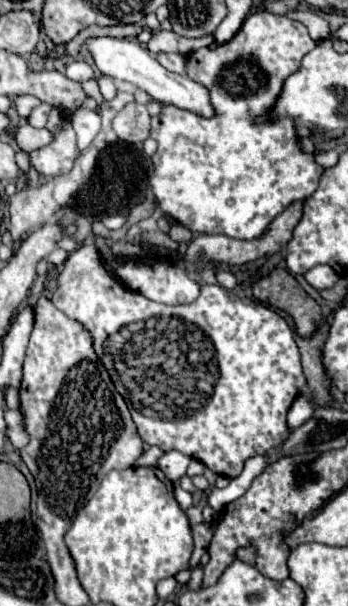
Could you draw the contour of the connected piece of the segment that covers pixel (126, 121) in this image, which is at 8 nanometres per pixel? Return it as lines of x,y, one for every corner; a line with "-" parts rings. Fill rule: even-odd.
130,102
114,118
114,130
124,142
144,142
150,136
150,114
144,104

